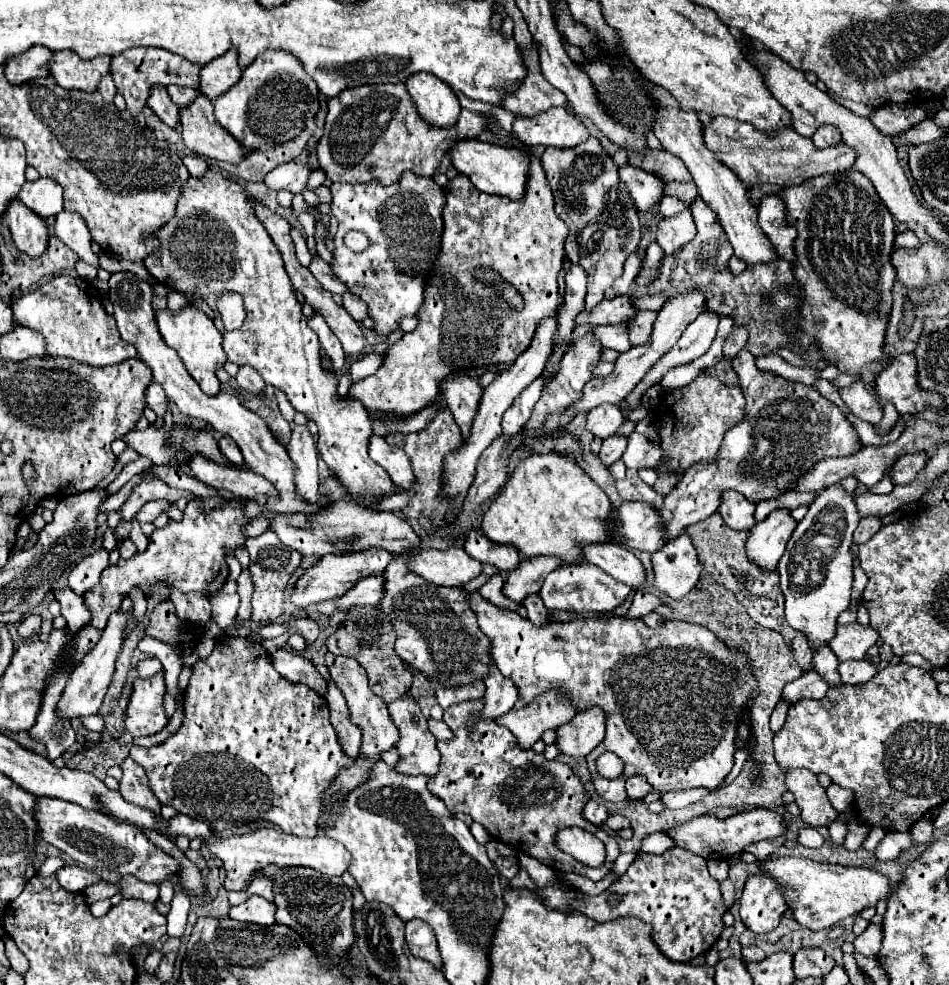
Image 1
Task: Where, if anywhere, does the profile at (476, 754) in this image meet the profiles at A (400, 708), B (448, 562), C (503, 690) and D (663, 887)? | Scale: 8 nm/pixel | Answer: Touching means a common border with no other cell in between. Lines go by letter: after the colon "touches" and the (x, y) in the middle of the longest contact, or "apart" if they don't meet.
A: touches (439, 761)
B: apart
C: touches (488, 718)
D: touches (539, 861)

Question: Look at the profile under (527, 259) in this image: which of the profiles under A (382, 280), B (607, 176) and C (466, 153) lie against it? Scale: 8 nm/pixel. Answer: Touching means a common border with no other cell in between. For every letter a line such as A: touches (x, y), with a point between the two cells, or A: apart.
A: touches (436, 256)
B: touches (554, 208)
C: touches (500, 194)

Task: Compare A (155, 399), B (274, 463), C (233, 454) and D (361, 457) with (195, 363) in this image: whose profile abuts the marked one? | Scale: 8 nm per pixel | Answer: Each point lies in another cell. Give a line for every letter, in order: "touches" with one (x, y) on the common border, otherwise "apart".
A: apart
B: touches (181, 360)
C: apart
D: touches (222, 346)

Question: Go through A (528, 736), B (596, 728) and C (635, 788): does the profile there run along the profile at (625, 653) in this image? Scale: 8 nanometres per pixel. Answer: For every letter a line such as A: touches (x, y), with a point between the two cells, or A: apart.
A: touches (560, 691)
B: touches (604, 726)
C: touches (640, 775)

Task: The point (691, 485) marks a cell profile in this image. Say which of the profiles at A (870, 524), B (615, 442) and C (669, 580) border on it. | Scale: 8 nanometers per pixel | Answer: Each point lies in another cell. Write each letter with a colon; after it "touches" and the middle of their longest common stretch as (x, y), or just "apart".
A: apart
B: apart
C: touches (675, 537)

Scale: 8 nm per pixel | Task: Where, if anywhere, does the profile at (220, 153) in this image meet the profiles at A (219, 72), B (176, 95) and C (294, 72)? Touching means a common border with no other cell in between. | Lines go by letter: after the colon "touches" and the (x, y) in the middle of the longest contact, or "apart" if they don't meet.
A: touches (206, 96)
B: touches (191, 103)
C: touches (226, 128)

